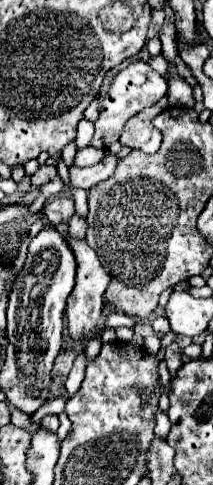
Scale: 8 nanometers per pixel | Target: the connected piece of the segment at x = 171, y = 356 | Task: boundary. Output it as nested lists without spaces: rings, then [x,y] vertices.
[[[174,342],[172,346],[168,346],[168,350],[166,350],[166,366],[168,366],[168,372],[170,372],[170,376],[174,378],[176,376],[176,372],[182,368],[182,364],[184,364],[184,356],[182,356],[182,350],[178,348],[178,344]]]

